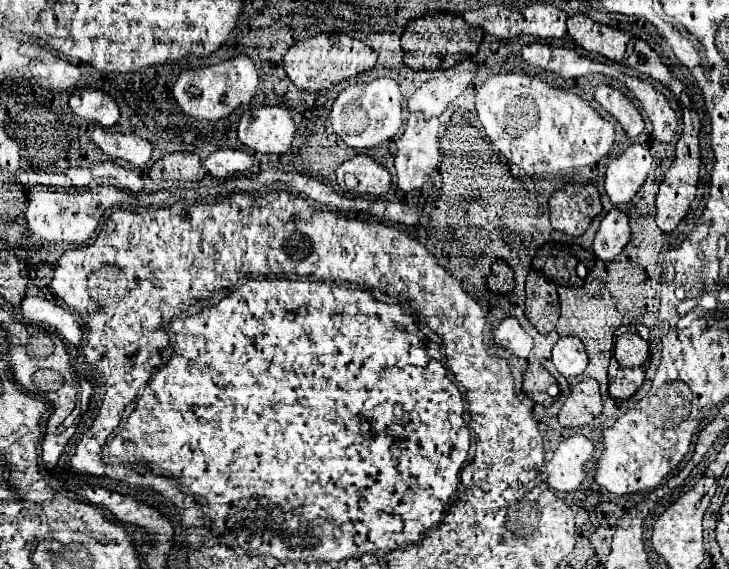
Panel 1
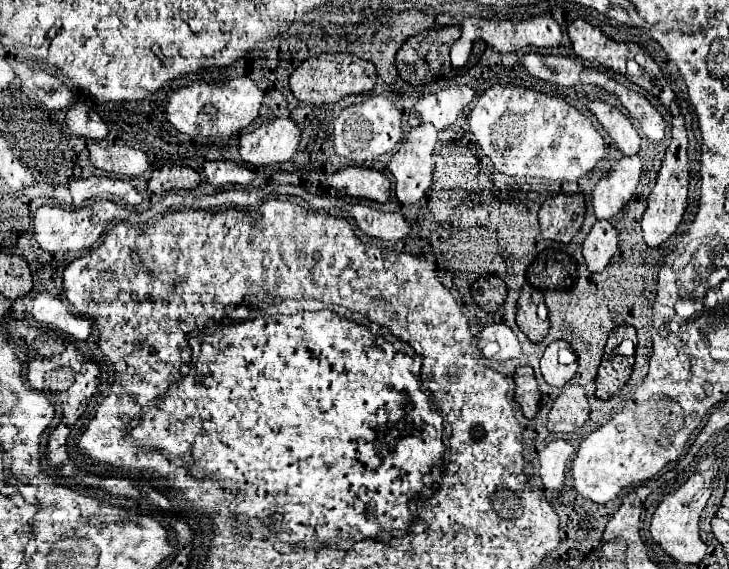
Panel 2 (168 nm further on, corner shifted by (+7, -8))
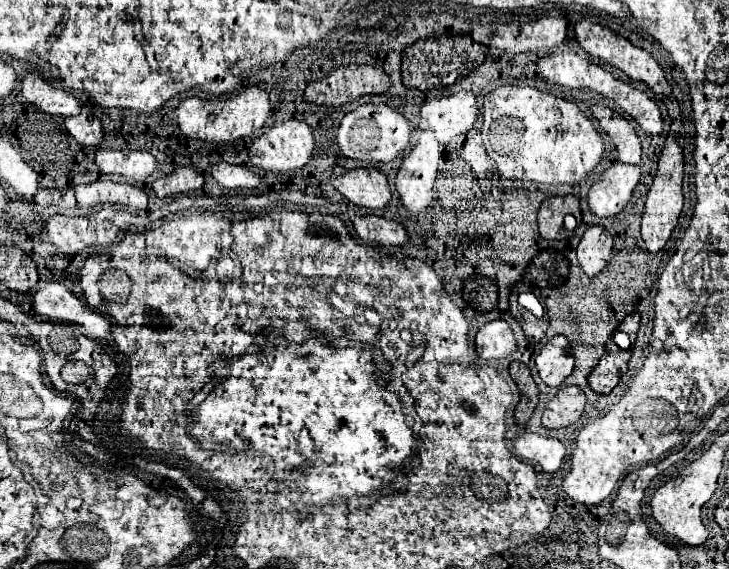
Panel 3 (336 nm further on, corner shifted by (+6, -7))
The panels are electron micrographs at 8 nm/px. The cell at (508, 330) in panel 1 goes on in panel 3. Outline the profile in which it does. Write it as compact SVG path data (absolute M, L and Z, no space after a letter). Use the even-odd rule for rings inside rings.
M504 319L490 321L476 335L476 353L482 359L508 359L518 349L518 341Z

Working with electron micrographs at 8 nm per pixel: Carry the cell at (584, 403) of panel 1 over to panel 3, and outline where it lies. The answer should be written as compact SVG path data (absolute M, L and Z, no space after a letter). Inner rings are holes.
M572 385L562 389L544 409L542 425L548 429L560 429L576 423L582 417L586 397L580 387Z

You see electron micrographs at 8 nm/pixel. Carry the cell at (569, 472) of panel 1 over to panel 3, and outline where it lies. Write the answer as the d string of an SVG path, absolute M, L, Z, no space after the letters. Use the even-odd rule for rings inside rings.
M534 433L516 437L514 451L522 459L536 461L546 473L556 473L566 455L566 449L558 439L542 437L542 435L534 435Z

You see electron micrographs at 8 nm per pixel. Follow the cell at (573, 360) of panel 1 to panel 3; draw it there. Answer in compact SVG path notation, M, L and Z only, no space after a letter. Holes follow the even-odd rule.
M558 335L550 339L544 349L536 357L536 369L540 379L550 385L558 387L564 383L564 379L574 371L574 357L566 355L570 349L570 343L564 335Z

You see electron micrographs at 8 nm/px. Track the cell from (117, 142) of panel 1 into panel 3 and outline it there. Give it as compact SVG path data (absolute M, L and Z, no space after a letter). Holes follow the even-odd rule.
M96 149L96 165L102 173L122 175L130 181L142 183L156 169L156 159L148 151L130 149Z

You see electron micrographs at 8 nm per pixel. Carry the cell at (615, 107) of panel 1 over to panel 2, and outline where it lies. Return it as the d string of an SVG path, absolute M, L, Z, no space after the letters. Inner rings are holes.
M601 100L591 102L589 110L595 114L599 124L607 130L607 134L613 138L613 142L625 156L635 156L639 152L641 138L625 114L621 114L615 106Z

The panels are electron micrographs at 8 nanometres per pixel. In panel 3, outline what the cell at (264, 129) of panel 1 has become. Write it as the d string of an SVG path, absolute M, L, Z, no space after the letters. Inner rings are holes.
M290 119L290 121L276 123L262 137L254 139L248 149L248 155L254 165L258 165L266 171L292 171L292 169L304 167L310 161L312 149L314 149L314 137L312 137L310 127L302 121Z

